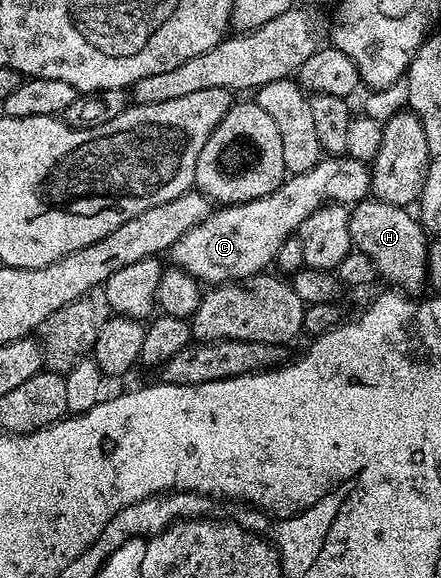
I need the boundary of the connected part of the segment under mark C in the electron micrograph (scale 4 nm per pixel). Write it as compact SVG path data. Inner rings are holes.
M349 155L327 156L320 159L317 166L308 172L296 172L288 175L283 185L268 196L250 200L244 204L229 204L212 211L193 230L181 234L177 242L169 249L170 263L177 268L183 268L191 276L208 285L224 283L228 280L244 280L247 276L255 276L264 271L275 259L284 242L292 239L299 228L322 204L334 202L354 206L361 200L368 199L371 190L371 168L362 160L355 160Z

